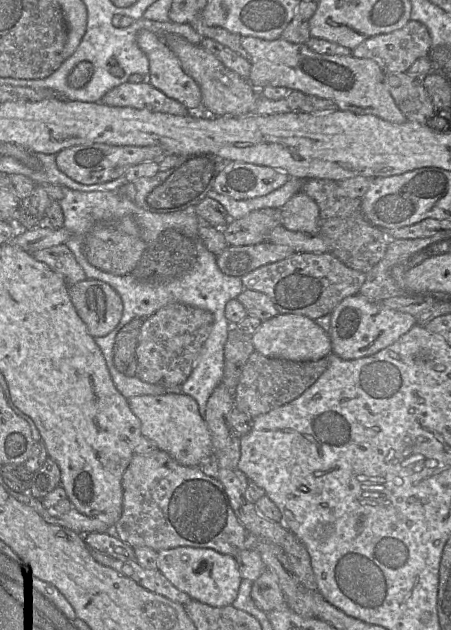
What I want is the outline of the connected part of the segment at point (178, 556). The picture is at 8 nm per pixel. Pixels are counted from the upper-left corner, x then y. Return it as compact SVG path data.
M176 547L157 552L158 570L191 599L212 607L225 607L232 605L237 598L243 578L234 556L213 549L195 547Z

